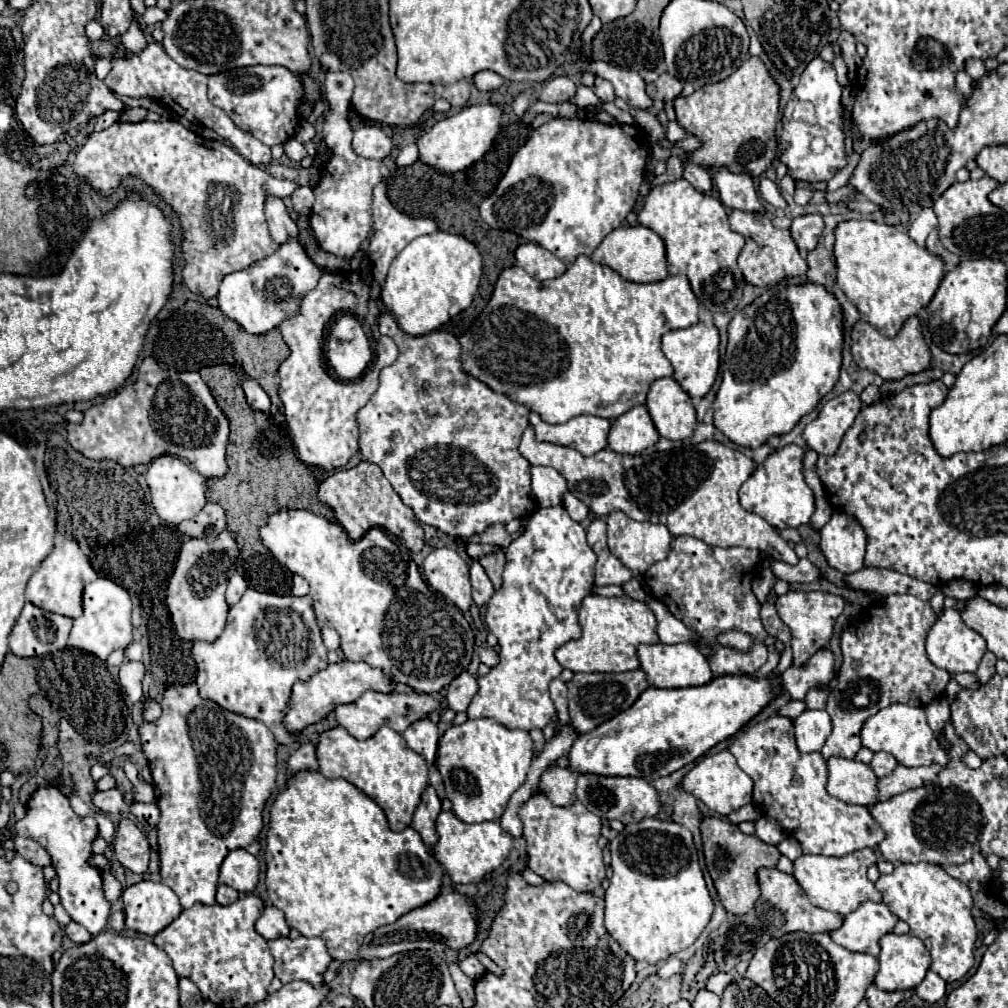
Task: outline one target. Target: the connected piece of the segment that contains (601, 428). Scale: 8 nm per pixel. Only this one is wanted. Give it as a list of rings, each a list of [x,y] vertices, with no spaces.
[[[535,412],[529,414],[529,426],[535,430],[535,438],[559,446],[577,448],[583,456],[591,456],[607,446],[607,434],[611,422],[599,416],[575,416],[565,424],[547,424]]]

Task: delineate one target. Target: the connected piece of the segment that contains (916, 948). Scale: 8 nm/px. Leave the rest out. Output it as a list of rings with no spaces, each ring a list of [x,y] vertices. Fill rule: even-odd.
[[[889,932],[879,940],[879,946],[879,970],[873,978],[873,984],[879,990],[913,990],[931,966],[927,948],[911,934],[897,936]]]

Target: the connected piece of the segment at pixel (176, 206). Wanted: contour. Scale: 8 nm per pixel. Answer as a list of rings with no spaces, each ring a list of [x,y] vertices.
[[[143,120],[137,124],[115,122],[101,132],[93,132],[89,140],[77,150],[73,172],[79,180],[95,188],[105,198],[119,188],[119,182],[125,176],[141,178],[145,186],[149,186],[159,198],[163,198],[165,204],[171,206],[173,212],[177,214],[183,232],[183,242],[181,242],[183,282],[193,294],[199,294],[203,298],[217,296],[219,284],[227,274],[243,270],[253,262],[271,256],[279,248],[279,244],[271,240],[271,234],[267,230],[265,212],[263,212],[265,198],[267,196],[285,198],[297,188],[295,182],[273,178],[259,166],[253,166],[231,146],[219,140],[203,140],[195,132],[173,120],[165,120],[165,122]]]

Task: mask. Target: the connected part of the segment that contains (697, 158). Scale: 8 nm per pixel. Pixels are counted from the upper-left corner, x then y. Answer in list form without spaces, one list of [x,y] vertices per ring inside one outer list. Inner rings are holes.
[[[751,56],[729,78],[697,88],[691,96],[675,100],[677,124],[701,140],[701,148],[683,156],[703,168],[725,166],[733,174],[761,176],[777,154],[775,124],[779,108],[779,86],[765,64]]]

